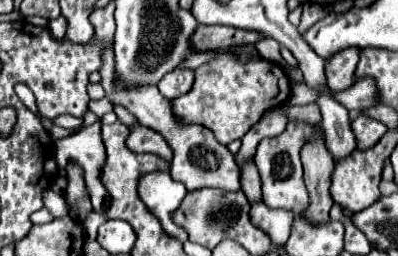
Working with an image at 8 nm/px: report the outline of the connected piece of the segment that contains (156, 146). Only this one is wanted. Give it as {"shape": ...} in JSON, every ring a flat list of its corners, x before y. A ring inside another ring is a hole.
{"shape":[[143,125,129,127,127,147,131,151,137,151,137,153,155,153,155,155,161,155,167,163,171,163,171,159,173,159,173,151,167,145,167,141,157,131,153,131,149,127,143,127]]}

